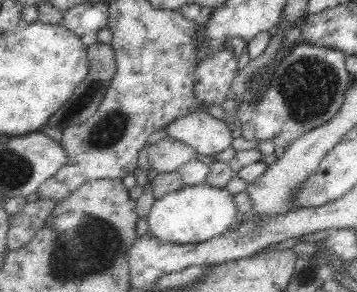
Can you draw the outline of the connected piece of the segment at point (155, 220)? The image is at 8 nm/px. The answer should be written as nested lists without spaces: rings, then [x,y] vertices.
[[[207,184],[184,185],[154,201],[146,217],[147,234],[160,242],[177,245],[203,243],[226,232],[236,222],[235,215],[233,195],[227,189],[215,189]]]

